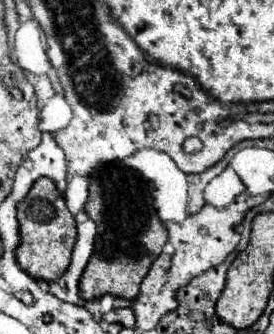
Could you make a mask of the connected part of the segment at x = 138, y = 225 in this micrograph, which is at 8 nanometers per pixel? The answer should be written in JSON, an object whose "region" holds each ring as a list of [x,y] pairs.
{"region":[[[123,163],[101,165],[89,177],[85,213],[97,225],[97,239],[93,255],[79,279],[79,295],[85,301],[91,301],[111,293],[133,301],[139,293],[139,283],[167,243],[167,229],[153,207],[149,183],[135,169]]]}

